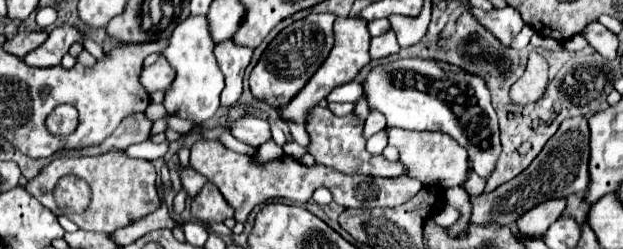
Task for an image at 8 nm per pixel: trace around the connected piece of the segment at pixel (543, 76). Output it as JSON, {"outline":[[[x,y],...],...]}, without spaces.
{"outline":[[[533,51],[529,55],[527,71],[523,73],[521,79],[517,79],[517,83],[509,91],[511,103],[519,107],[535,103],[545,93],[545,85],[547,85],[547,61],[543,55]]]}

